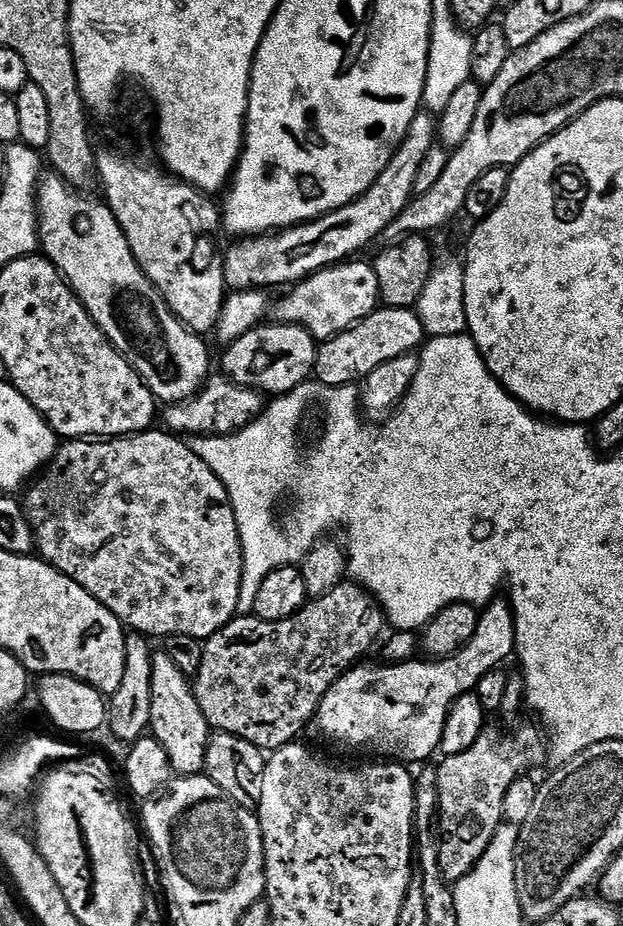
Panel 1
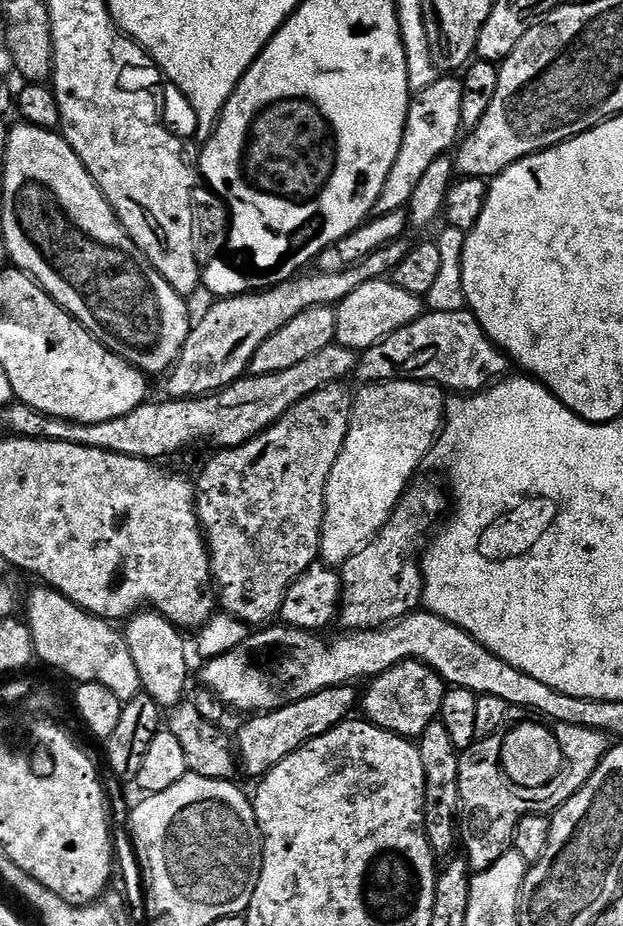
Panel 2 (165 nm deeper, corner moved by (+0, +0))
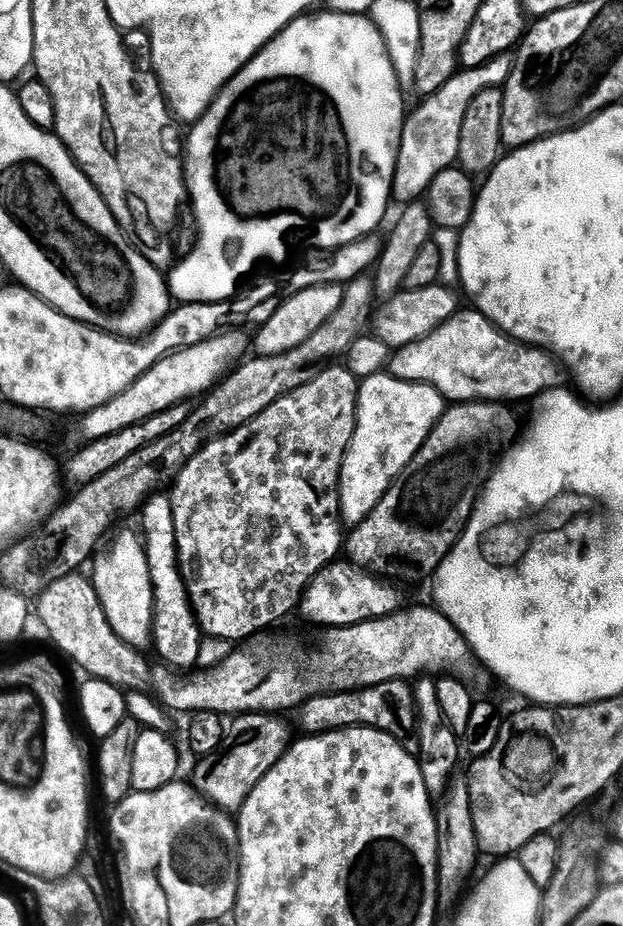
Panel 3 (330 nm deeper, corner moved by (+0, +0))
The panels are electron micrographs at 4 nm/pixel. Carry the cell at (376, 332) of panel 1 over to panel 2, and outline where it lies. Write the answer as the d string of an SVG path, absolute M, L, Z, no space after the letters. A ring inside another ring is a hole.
M428 310L410 322L410 326L394 330L385 340L359 353L355 375L361 376L365 385L386 380L422 380L438 384L444 390L453 388L451 391L456 394L471 394L499 381L509 371L507 368L510 368L507 355L484 333L473 312Z

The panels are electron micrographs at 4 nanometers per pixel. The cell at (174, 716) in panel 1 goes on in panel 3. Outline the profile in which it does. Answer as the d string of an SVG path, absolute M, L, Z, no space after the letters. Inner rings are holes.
M139 531L120 532L114 536L111 537L112 545L108 549L105 547L95 557L96 573L91 573L90 579L96 587L96 593L106 610L106 618L114 634L118 634L118 638L122 638L122 642L126 642L131 648L144 650L144 647L153 643L155 606L144 541Z

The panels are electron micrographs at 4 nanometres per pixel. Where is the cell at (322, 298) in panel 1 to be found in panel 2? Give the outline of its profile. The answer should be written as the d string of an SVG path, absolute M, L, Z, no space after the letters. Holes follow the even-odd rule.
M381 278L362 282L354 294L350 294L338 305L336 310L335 343L344 348L351 348L359 354L370 346L374 346L394 330L402 330L402 326L410 326L426 311L426 304L421 297L410 294L410 290L402 290L402 286L392 283L391 279Z

